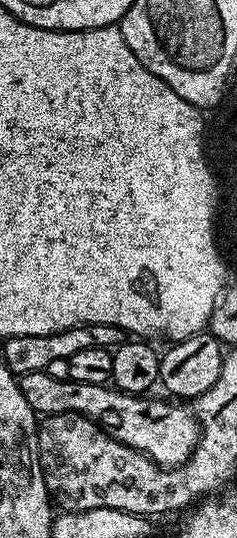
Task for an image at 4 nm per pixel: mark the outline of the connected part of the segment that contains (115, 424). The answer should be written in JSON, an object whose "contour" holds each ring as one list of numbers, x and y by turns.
{"contour":[[45,370,21,376,22,392,35,416,49,417,71,413,85,415,86,418,93,419,101,430,116,441,136,449,141,455,153,459,159,467,167,469,185,464,185,459,190,454,195,454,200,442,200,423,189,406,178,401,165,403,162,399,128,395,106,385,97,387,91,383,76,383,69,377,57,379,50,374,49,370]]}

